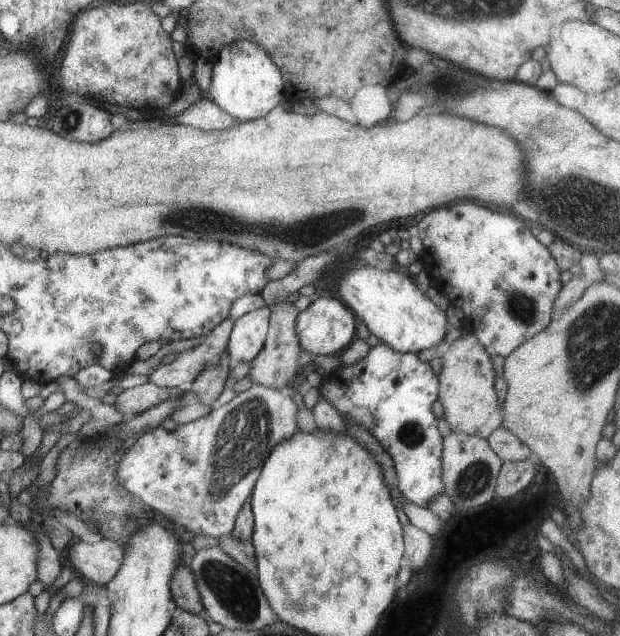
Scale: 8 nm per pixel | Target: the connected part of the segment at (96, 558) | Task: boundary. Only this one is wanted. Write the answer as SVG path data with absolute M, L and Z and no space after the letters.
M76 539L65 549L65 558L83 580L106 585L119 572L125 554L123 547L111 539L93 545Z

